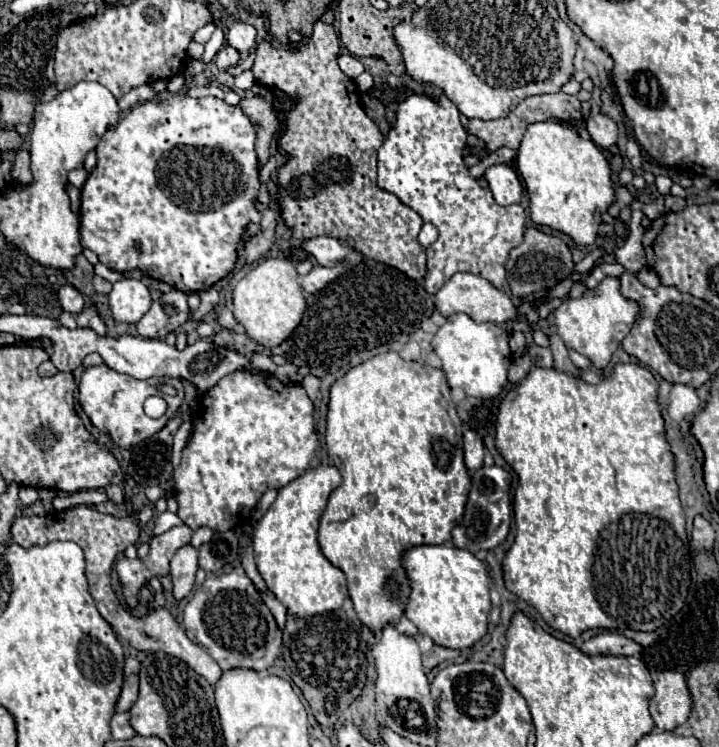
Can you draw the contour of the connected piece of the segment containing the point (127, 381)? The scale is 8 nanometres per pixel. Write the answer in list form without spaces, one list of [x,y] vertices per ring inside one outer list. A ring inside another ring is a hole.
[[[108,365],[88,367],[82,373],[82,379],[80,379],[80,405],[84,407],[84,411],[90,417],[92,425],[102,429],[102,431],[108,431],[108,435],[116,441],[116,445],[132,447],[134,443],[144,441],[150,435],[158,433],[168,423],[168,419],[178,411],[178,407],[184,401],[184,387],[182,387],[180,379],[168,379],[168,385],[176,389],[176,395],[160,393],[158,391],[158,383],[160,381],[162,379],[158,379],[158,377],[148,379],[148,381],[140,381],[140,379],[130,377],[130,375],[118,373],[118,371],[110,369]],[[150,395],[162,395],[166,399],[166,403],[168,403],[168,411],[162,417],[158,417],[158,419],[148,417],[144,413],[144,409],[142,409],[146,397],[150,397]]]

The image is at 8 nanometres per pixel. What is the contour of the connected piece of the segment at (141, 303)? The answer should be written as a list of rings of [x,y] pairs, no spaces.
[[[136,279],[116,281],[110,295],[110,311],[120,323],[138,323],[152,305],[150,289]]]

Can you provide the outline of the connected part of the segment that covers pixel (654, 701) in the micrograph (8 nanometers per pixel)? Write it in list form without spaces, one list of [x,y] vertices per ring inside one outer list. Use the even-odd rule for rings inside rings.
[[[674,670],[651,671],[654,695],[650,699],[650,713],[658,729],[674,731],[686,723],[692,711],[692,695],[686,677]]]

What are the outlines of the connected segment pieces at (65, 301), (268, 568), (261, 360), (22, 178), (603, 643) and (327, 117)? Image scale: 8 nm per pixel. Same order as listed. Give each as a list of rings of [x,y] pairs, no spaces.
[[[62,285],[60,291],[58,291],[58,297],[60,297],[62,309],[68,311],[68,313],[76,315],[76,313],[80,313],[84,309],[82,293],[76,287],[72,287],[72,285]]]
[[[320,465],[304,471],[292,483],[278,491],[276,501],[254,529],[254,559],[266,585],[274,591],[276,599],[294,617],[312,617],[342,607],[348,589],[344,573],[334,567],[320,551],[318,523],[326,507],[328,495],[342,481],[334,465]]]
[[[252,353],[250,363],[252,363],[254,369],[266,371],[266,373],[274,373],[274,371],[276,371],[276,363],[274,363],[274,361],[270,359],[270,355],[266,355],[266,353]]]
[[[20,149],[14,161],[12,177],[18,179],[20,183],[30,183],[32,181],[32,171],[30,171],[30,155],[26,149]]]
[[[606,631],[606,633],[600,633],[592,639],[588,639],[580,651],[582,653],[588,653],[588,655],[616,655],[616,657],[622,657],[622,655],[634,655],[638,653],[642,647],[620,635],[620,633],[612,633],[612,631]]]
[[[316,21],[314,35],[300,49],[276,49],[270,45],[270,37],[266,37],[256,49],[256,61],[252,65],[256,81],[262,85],[274,85],[300,99],[288,111],[288,129],[280,137],[280,147],[290,155],[290,161],[280,167],[278,173],[282,219],[292,229],[292,235],[298,239],[312,239],[320,235],[348,239],[348,243],[368,259],[382,261],[420,281],[426,275],[426,249],[418,243],[422,219],[416,211],[408,209],[396,195],[376,185],[376,151],[384,143],[384,135],[380,133],[376,123],[364,113],[356,95],[356,83],[346,77],[338,67],[338,51],[338,34],[332,25],[322,21]]]

